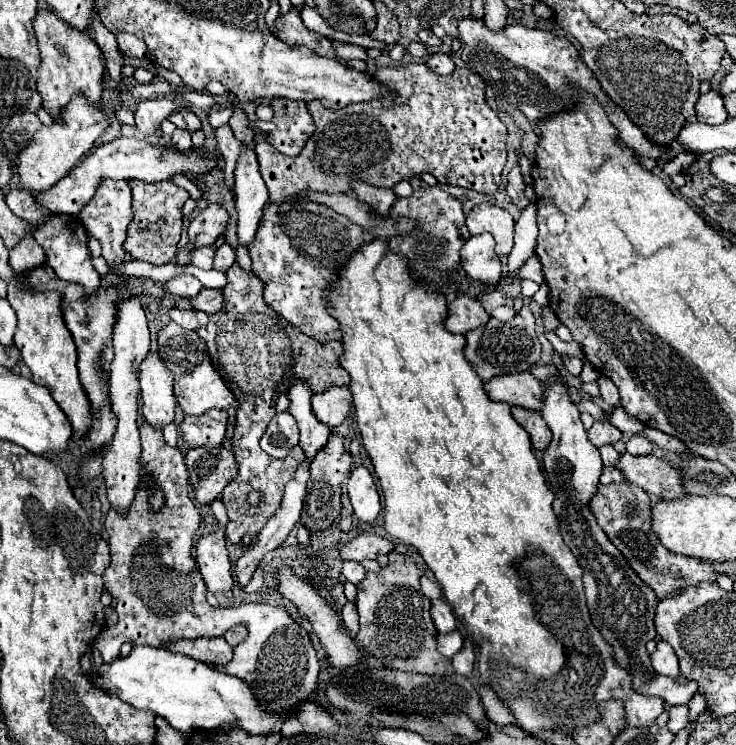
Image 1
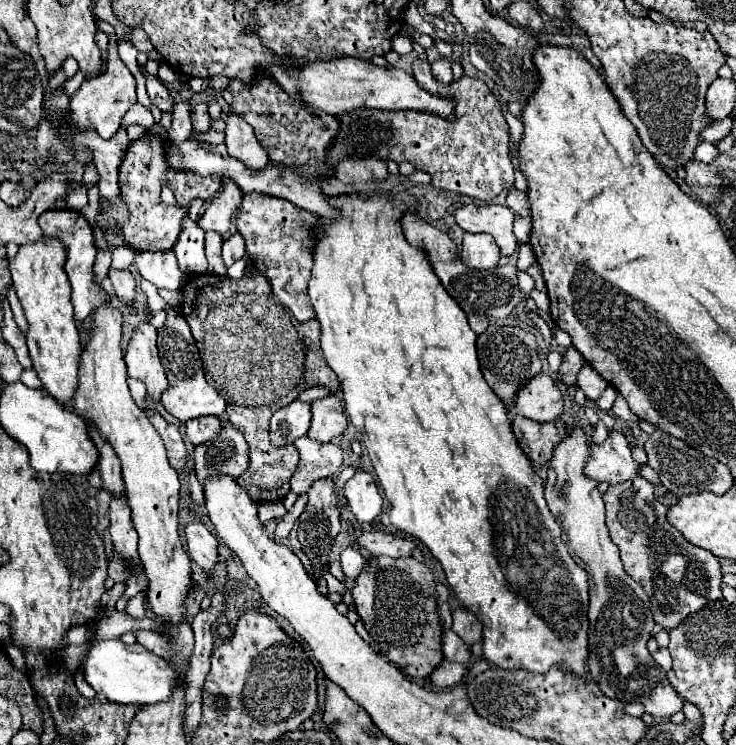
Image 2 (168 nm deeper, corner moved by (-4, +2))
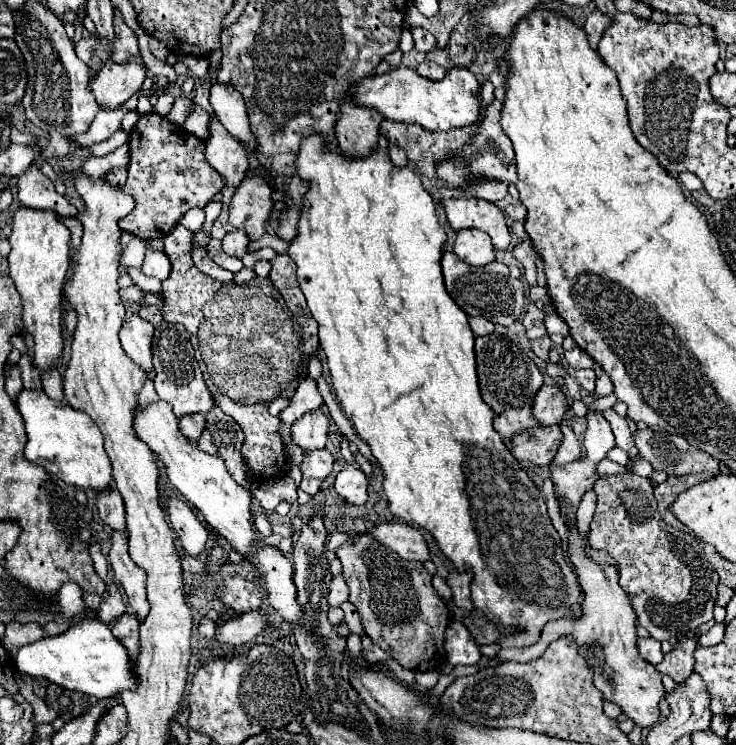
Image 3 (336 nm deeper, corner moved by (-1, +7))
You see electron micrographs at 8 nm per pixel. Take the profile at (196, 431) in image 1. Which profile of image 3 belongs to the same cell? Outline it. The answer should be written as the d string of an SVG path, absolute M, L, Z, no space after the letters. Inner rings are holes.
M193 413L193 415L185 415L179 419L179 429L183 431L185 437L189 437L191 441L197 441L203 433L205 427L205 417L201 413Z

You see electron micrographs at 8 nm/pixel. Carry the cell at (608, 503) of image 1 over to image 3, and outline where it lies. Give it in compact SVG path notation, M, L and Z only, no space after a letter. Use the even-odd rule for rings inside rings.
M629 473L611 475L601 477L593 485L593 491L597 495L597 511L591 521L589 545L593 549L607 551L619 563L619 583L621 589L627 591L629 601L633 603L637 623L643 625L657 641L675 641L679 635L695 631L699 625L711 621L719 575L703 555L699 543L689 533L677 531L661 519L657 511L657 501L653 497L651 481L647 477Z

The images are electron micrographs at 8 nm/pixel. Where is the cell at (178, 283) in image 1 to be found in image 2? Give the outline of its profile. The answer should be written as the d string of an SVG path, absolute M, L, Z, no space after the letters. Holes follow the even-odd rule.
M174 250L168 252L140 252L136 256L136 266L142 278L158 288L180 290L188 284L188 276L180 272Z

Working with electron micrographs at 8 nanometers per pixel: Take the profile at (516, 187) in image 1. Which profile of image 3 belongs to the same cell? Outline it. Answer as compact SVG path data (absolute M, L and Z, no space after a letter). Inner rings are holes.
M511 201L507 207L505 207L505 215L513 221L523 221L525 219L525 207L521 201Z

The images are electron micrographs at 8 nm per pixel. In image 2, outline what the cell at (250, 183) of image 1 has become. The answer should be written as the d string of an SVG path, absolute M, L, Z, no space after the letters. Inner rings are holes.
M230 112L224 132L230 156L240 160L250 170L264 170L268 166L266 150L258 144L254 130L236 112Z

